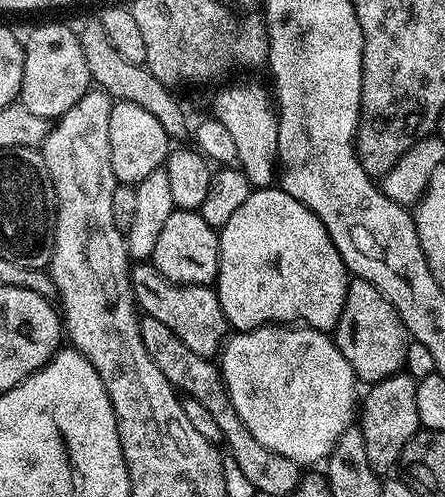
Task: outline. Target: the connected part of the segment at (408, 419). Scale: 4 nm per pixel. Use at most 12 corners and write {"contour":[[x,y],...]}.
{"contour":[[402,371],[359,401],[367,463],[378,475],[419,430],[417,380]]}

